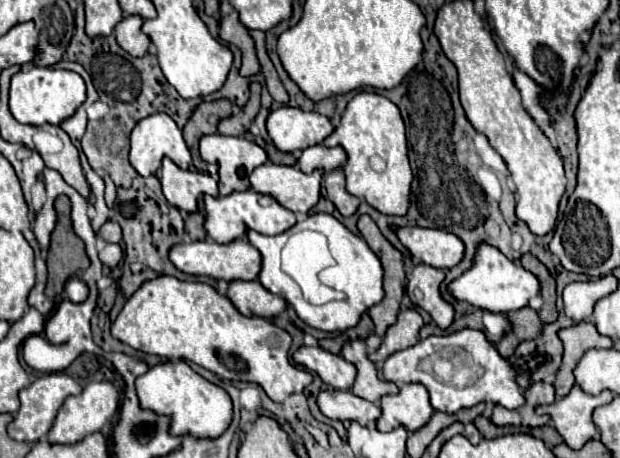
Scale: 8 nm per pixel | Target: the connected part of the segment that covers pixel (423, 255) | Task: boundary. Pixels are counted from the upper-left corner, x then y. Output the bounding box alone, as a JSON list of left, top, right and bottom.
[398,227,464,269]

